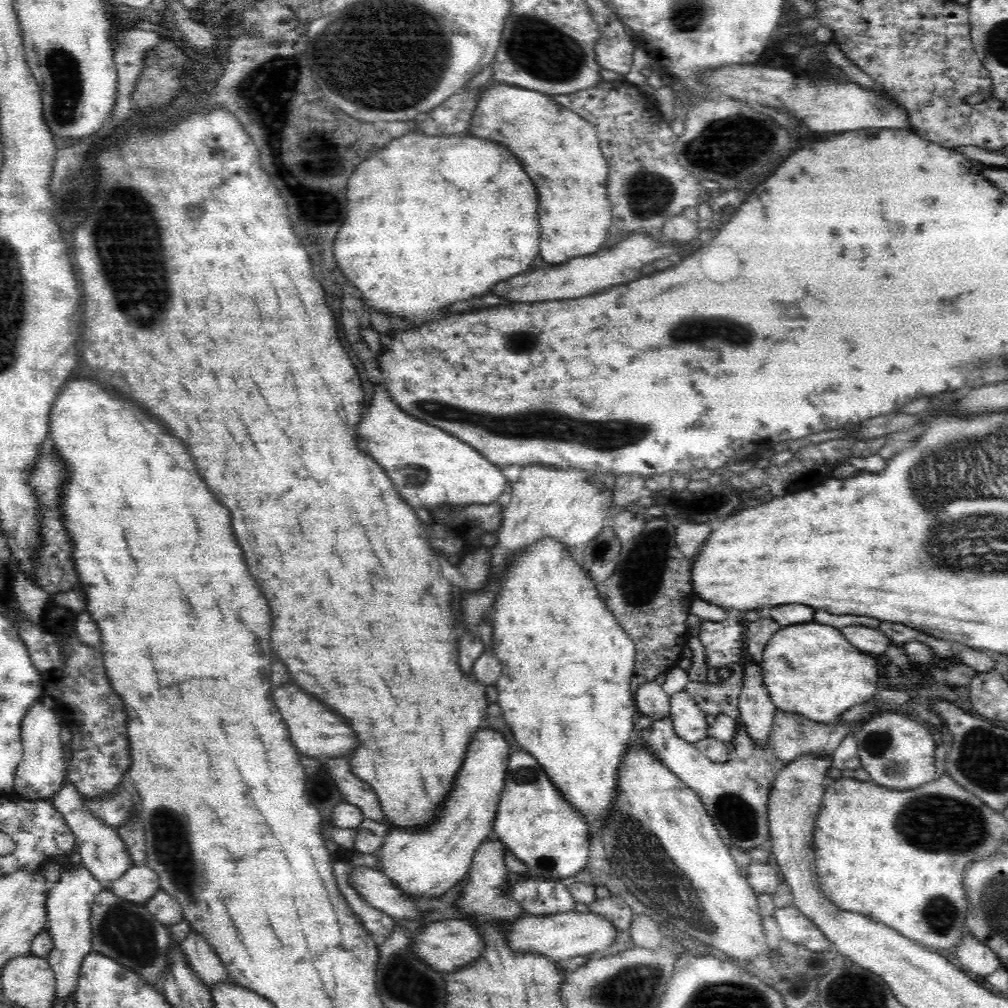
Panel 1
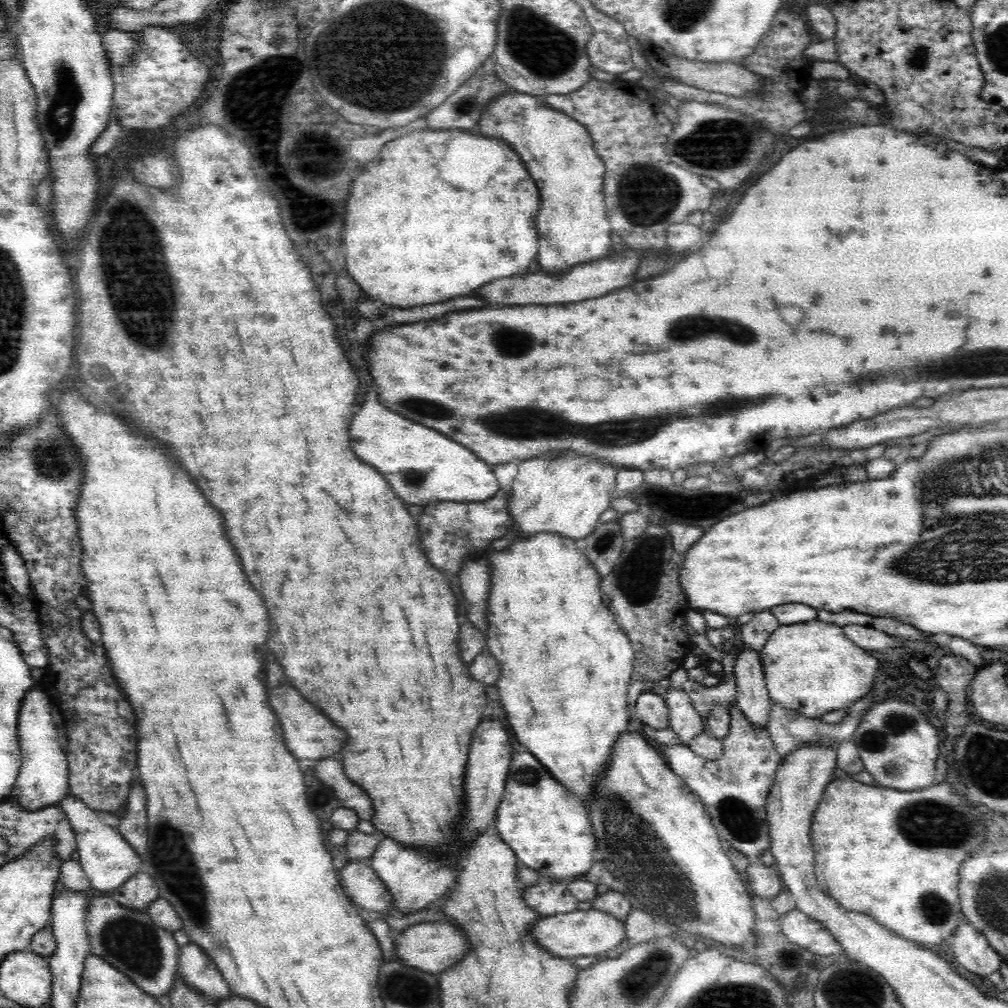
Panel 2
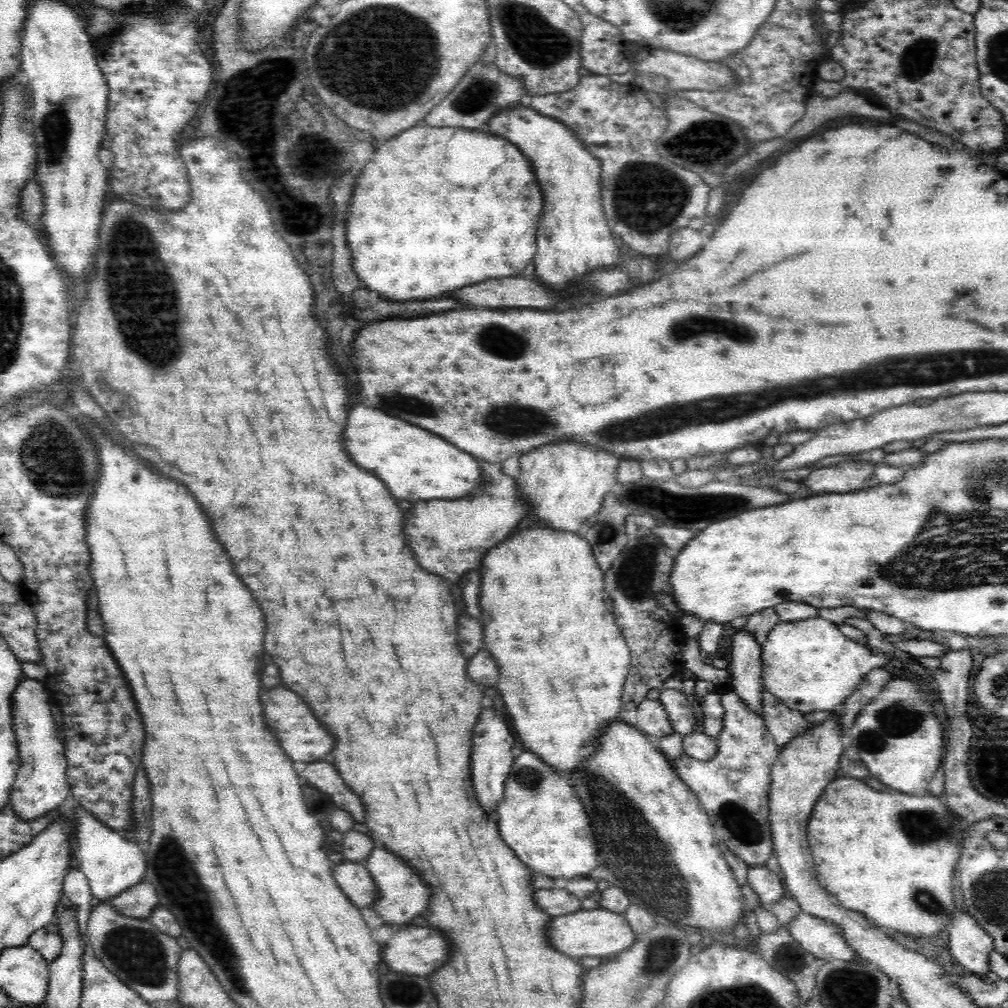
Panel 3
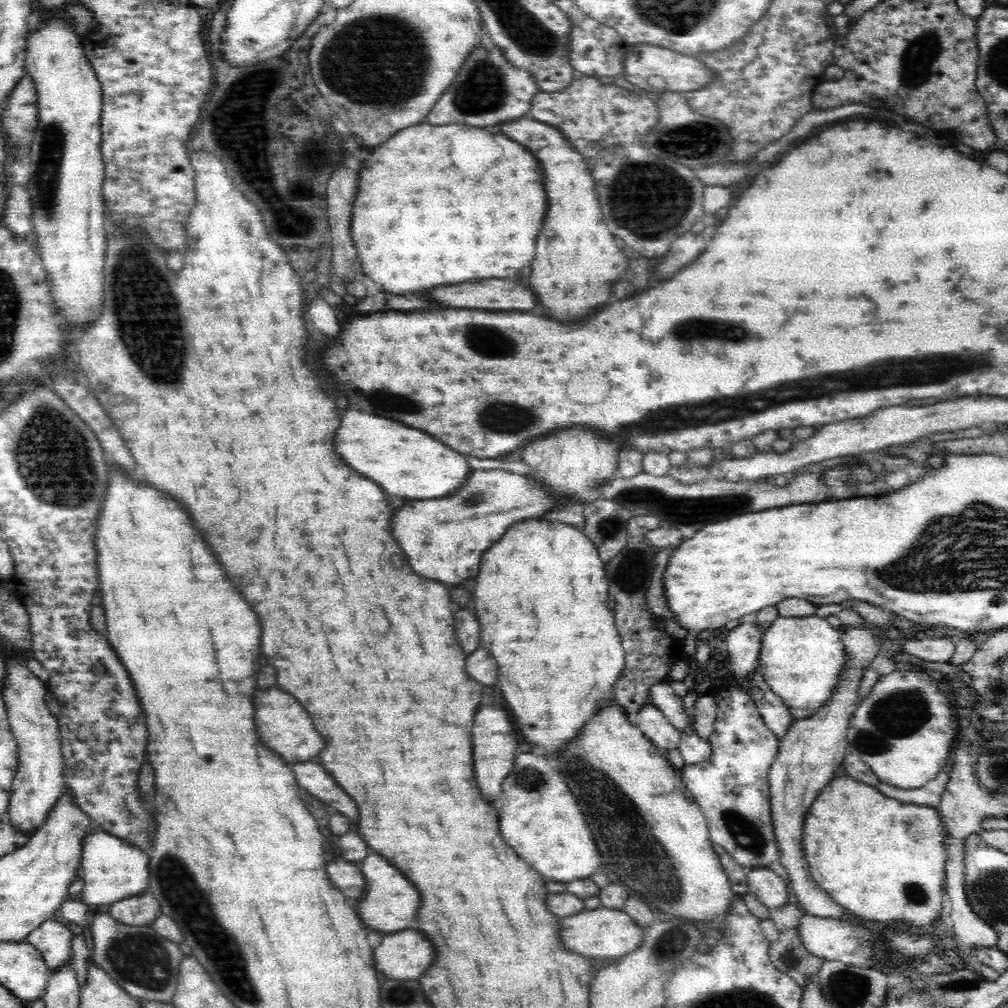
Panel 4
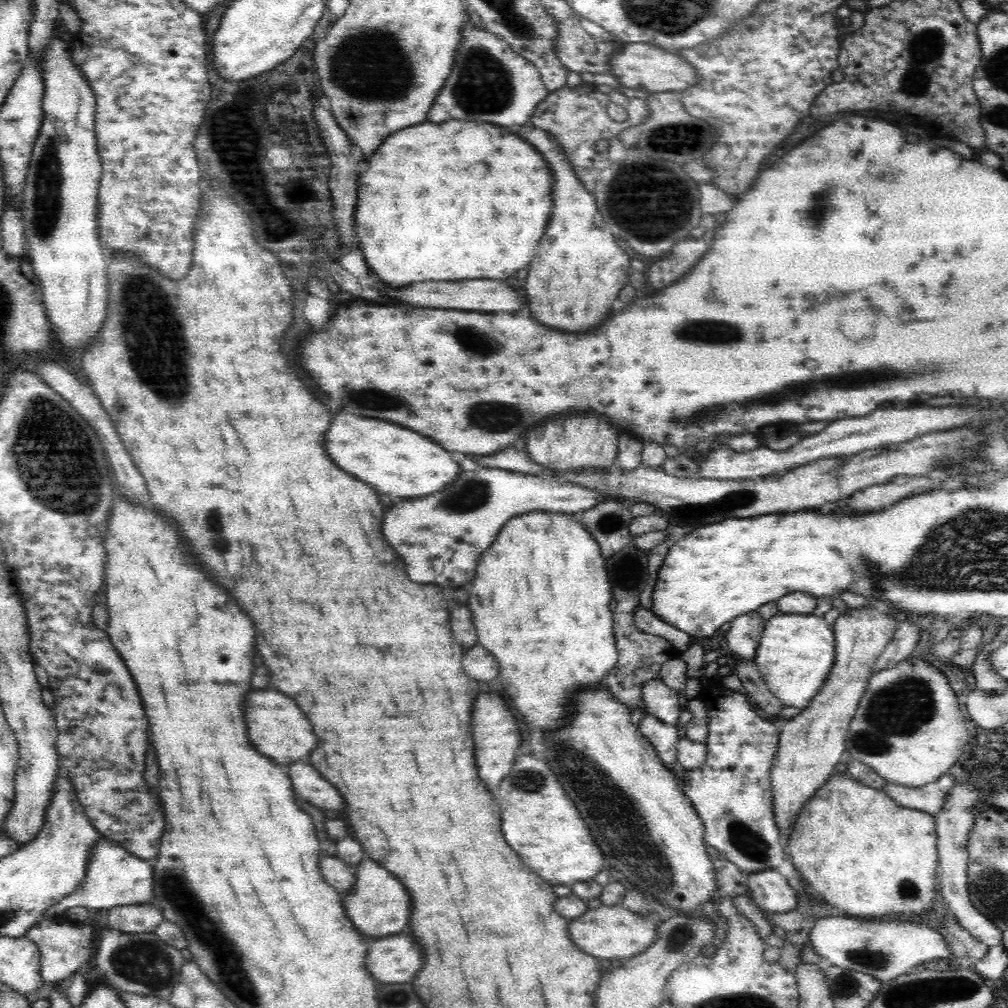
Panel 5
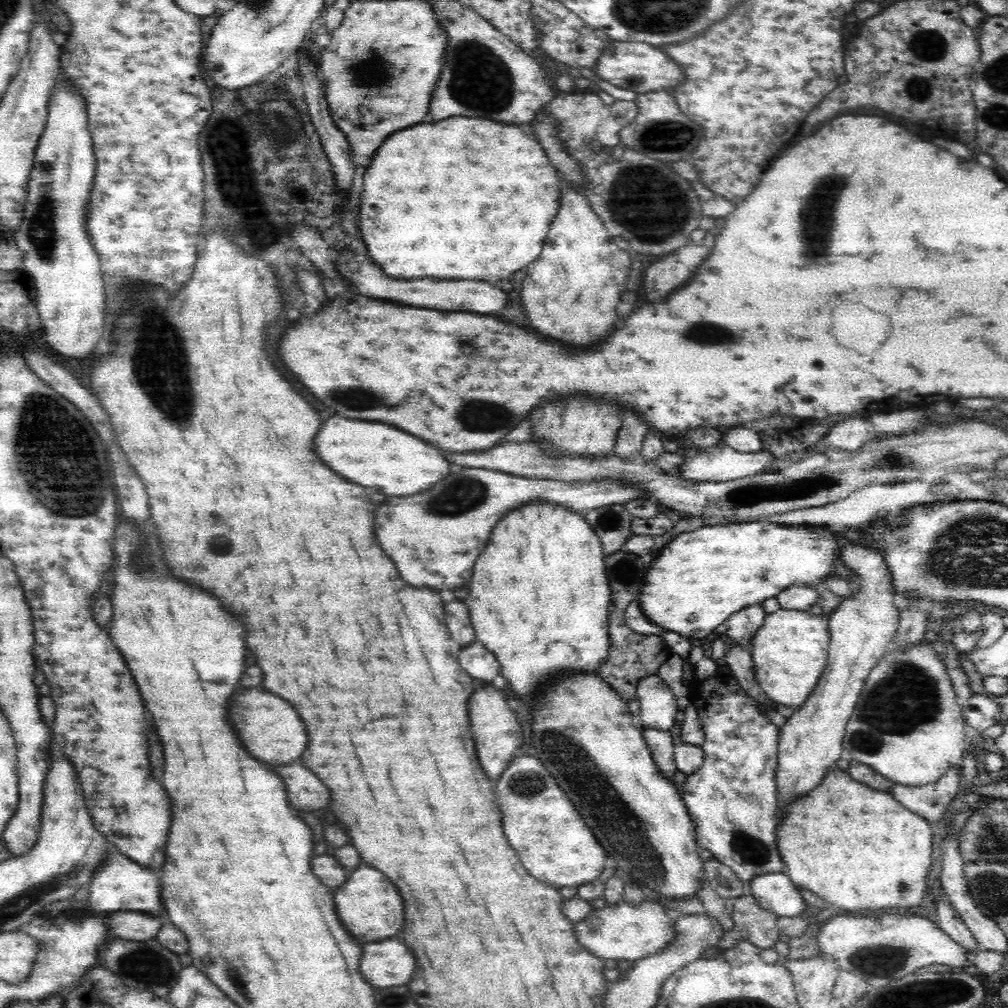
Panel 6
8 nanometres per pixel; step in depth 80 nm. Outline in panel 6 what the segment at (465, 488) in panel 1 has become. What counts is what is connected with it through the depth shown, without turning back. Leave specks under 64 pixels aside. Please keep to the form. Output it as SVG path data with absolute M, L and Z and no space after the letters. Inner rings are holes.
M334 416L322 426L314 444L320 460L334 472L362 486L382 488L378 492L388 496L420 494L432 488L428 484L444 480L450 472L450 461L442 456L442 450L418 440L412 434L404 434L402 430L378 422Z

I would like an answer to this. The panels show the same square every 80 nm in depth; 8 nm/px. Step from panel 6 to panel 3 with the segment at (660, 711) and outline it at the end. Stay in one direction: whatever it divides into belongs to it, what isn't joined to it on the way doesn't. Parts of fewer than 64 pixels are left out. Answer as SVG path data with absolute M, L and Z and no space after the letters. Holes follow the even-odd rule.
M660 688L658 700L664 705L673 729L682 737L692 734L698 726L699 714L696 713L691 701L681 691Z

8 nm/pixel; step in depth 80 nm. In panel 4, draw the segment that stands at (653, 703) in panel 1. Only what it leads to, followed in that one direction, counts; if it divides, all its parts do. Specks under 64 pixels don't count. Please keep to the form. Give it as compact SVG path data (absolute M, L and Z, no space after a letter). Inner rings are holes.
M644 705L632 715L632 720L656 747L662 748L662 753L666 748L674 748L674 746L678 748L683 731L670 724L656 705Z

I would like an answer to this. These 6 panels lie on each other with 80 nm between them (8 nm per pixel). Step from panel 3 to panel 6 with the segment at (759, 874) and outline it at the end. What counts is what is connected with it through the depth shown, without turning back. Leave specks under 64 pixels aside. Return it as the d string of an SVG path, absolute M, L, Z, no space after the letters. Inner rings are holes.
M781 872L763 874L748 885L758 906L779 917L800 916L808 908L789 875Z

